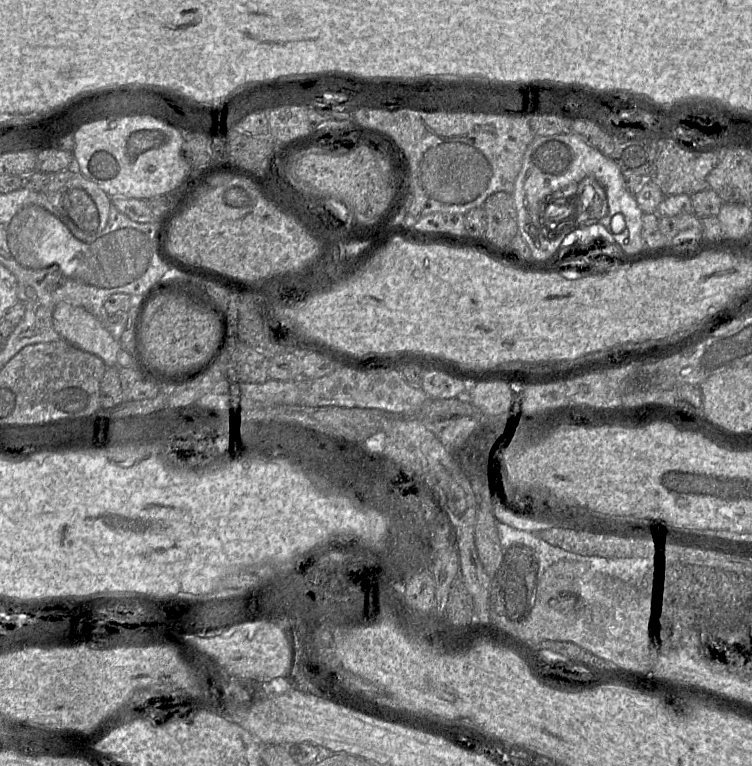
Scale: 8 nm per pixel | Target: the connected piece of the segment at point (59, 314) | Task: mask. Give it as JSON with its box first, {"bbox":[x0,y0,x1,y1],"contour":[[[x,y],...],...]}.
{"bbox":[52,302,119,367],"contour":[[[58,302],[52,320],[62,340],[101,358],[107,367],[118,367],[119,342],[83,307]]]}

